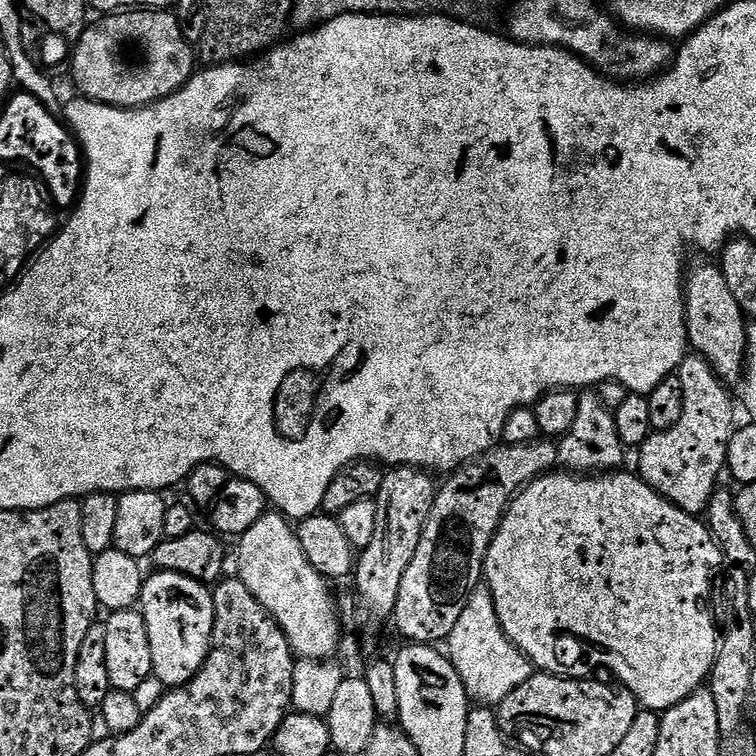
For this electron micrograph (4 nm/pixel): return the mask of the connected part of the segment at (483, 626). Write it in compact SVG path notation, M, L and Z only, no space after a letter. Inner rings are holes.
M484 586L473 592L466 610L462 610L462 618L458 618L446 641L446 655L464 680L469 697L480 706L499 706L534 674L532 661L508 641L494 610L494 598Z

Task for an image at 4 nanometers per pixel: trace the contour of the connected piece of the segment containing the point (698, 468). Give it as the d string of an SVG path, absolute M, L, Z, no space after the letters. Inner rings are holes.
M699 354L685 355L681 362L678 375L682 382L682 419L670 430L665 432L653 431L651 436L646 438L646 442L638 450L640 456L640 468L638 474L655 492L662 494L674 506L678 506L683 512L689 512L691 516L699 517L707 513L708 503L712 501L712 496L718 491L716 479L726 472L728 462L728 447L730 438L736 432L738 421L736 421L736 408L732 405L732 396L729 385L714 374L710 362L706 362Z

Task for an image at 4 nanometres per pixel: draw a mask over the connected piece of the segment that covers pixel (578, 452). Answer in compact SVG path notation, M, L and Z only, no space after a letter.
M581 391L579 398L574 426L570 426L565 436L559 437L556 445L559 467L569 474L611 474L623 469L626 449L618 438L615 411L607 408L595 391Z

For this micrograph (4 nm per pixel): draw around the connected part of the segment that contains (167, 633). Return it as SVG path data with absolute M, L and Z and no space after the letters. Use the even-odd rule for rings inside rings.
M159 570L153 573L144 581L138 605L148 627L152 674L164 683L165 689L182 688L199 674L212 649L212 593L200 581L186 574Z

